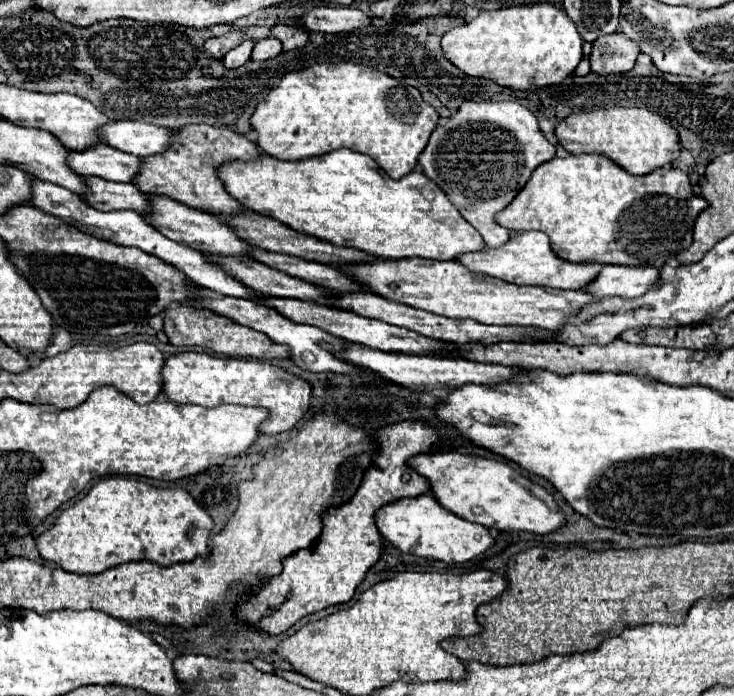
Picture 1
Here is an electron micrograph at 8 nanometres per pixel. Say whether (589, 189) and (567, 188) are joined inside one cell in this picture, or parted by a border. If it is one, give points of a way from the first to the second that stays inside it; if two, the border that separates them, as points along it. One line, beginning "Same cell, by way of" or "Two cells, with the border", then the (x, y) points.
Same cell, by way of (578, 188)

